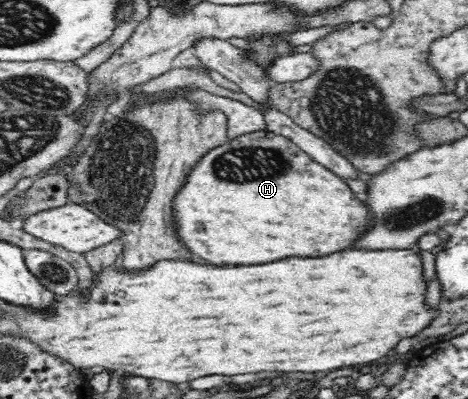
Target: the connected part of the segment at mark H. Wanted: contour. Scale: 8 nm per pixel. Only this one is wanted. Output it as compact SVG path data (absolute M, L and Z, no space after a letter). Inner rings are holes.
M265 130L246 133L237 139L227 141L223 145L209 149L185 175L185 183L173 197L172 217L174 218L174 231L180 243L195 253L197 257L203 257L209 263L215 265L261 265L261 263L271 263L279 261L285 257L321 257L329 255L341 249L347 249L355 239L358 239L362 232L370 225L370 212L368 207L353 193L353 190L343 182L341 178L325 166L319 165L307 152L295 145L288 137Z

